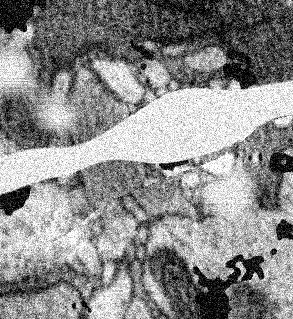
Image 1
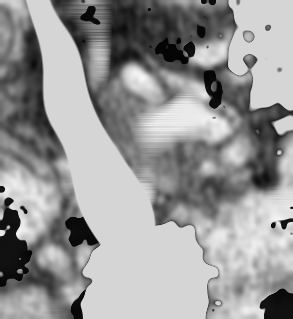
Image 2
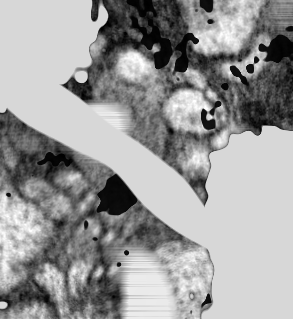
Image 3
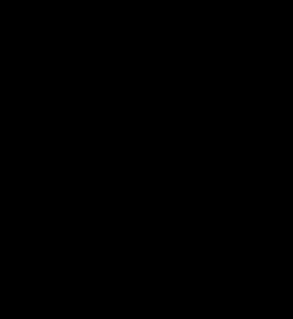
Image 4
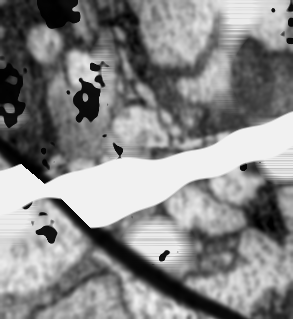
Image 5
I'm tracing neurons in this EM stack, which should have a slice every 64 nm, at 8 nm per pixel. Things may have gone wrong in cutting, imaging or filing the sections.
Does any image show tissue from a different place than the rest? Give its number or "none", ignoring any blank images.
none

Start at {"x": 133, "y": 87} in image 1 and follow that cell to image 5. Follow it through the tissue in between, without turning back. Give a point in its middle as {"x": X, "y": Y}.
{"x": 84, "y": 72}

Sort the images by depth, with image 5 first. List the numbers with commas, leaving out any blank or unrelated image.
5, 3, 2, 1

